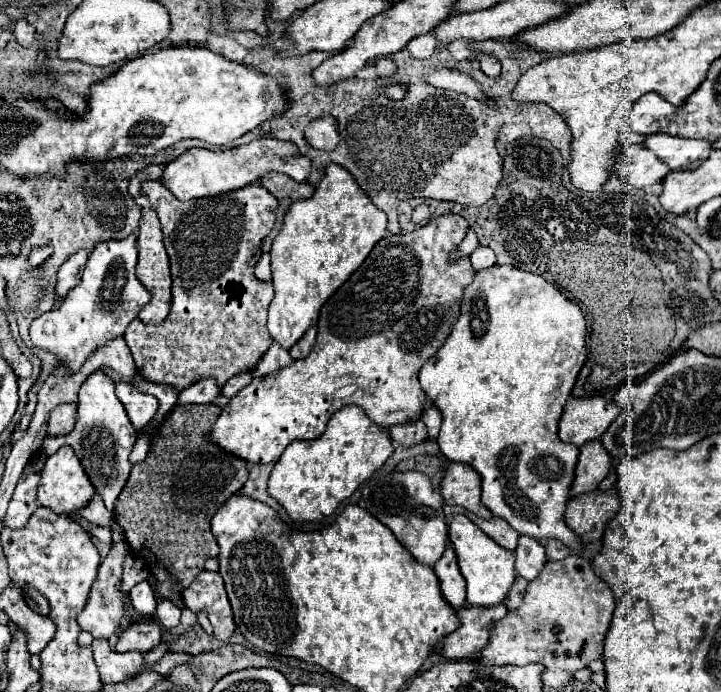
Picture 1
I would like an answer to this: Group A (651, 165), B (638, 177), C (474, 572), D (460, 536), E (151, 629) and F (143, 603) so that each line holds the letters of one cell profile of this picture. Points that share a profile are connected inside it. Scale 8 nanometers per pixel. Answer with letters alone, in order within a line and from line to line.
A B
C D
E
F

